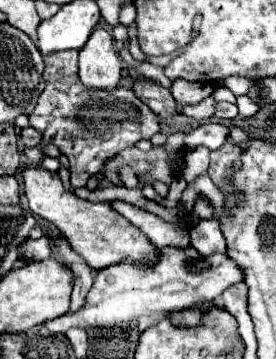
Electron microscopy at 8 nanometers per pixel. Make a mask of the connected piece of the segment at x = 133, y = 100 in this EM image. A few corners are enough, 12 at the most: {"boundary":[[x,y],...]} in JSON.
{"boundary":[[77,52],[45,56],[29,116],[87,186],[121,150],[157,134],[131,88],[87,90]]}

